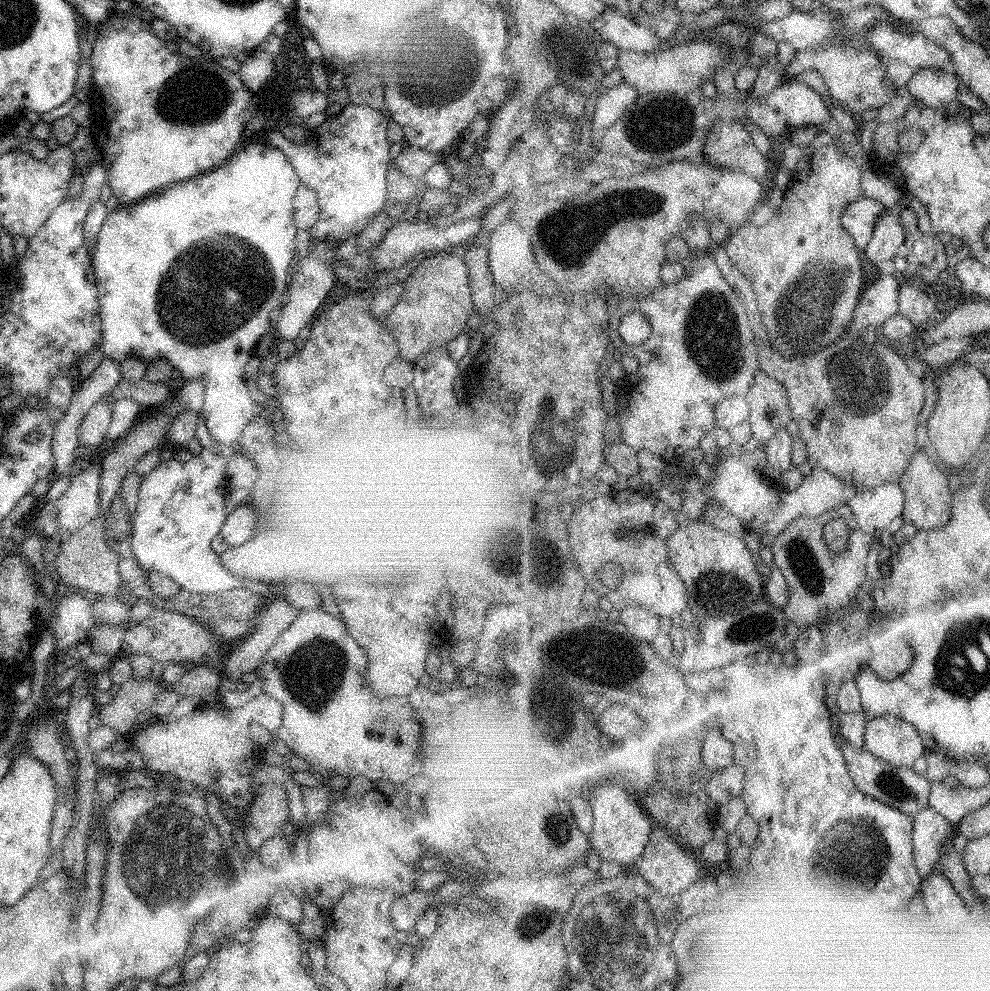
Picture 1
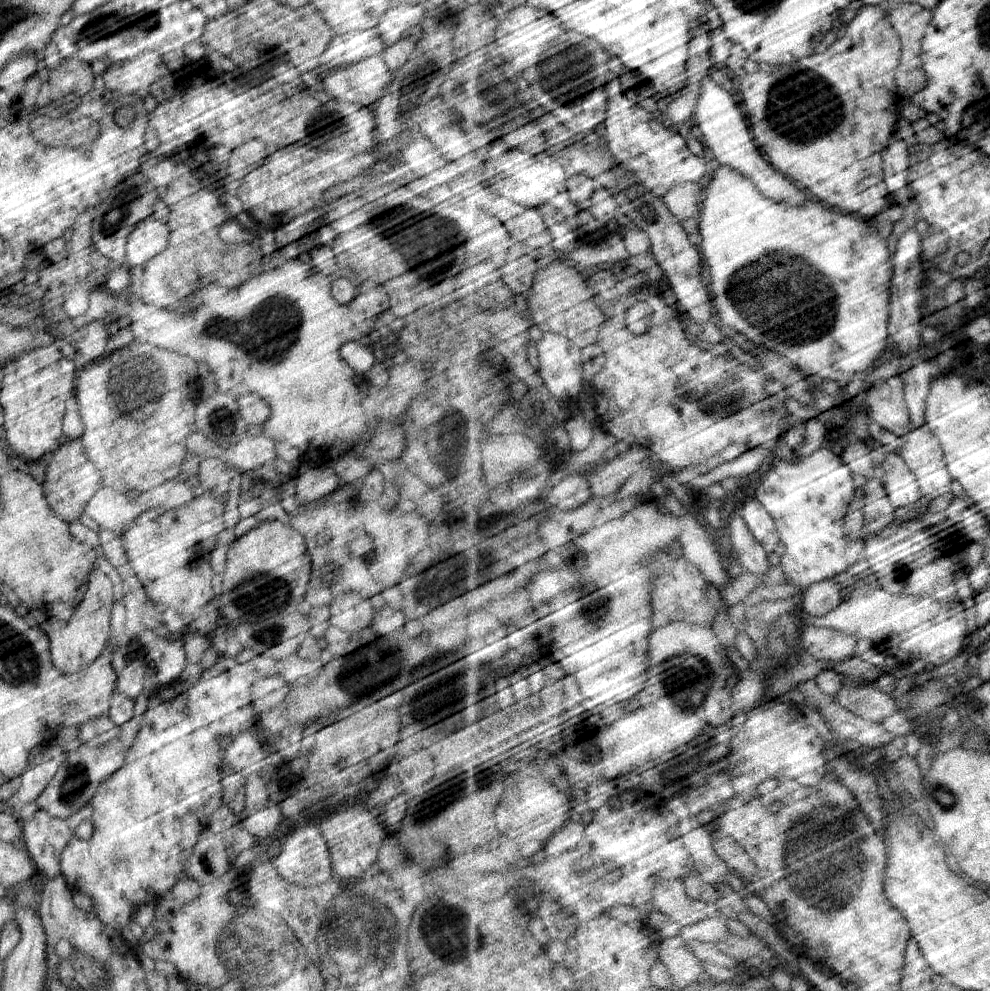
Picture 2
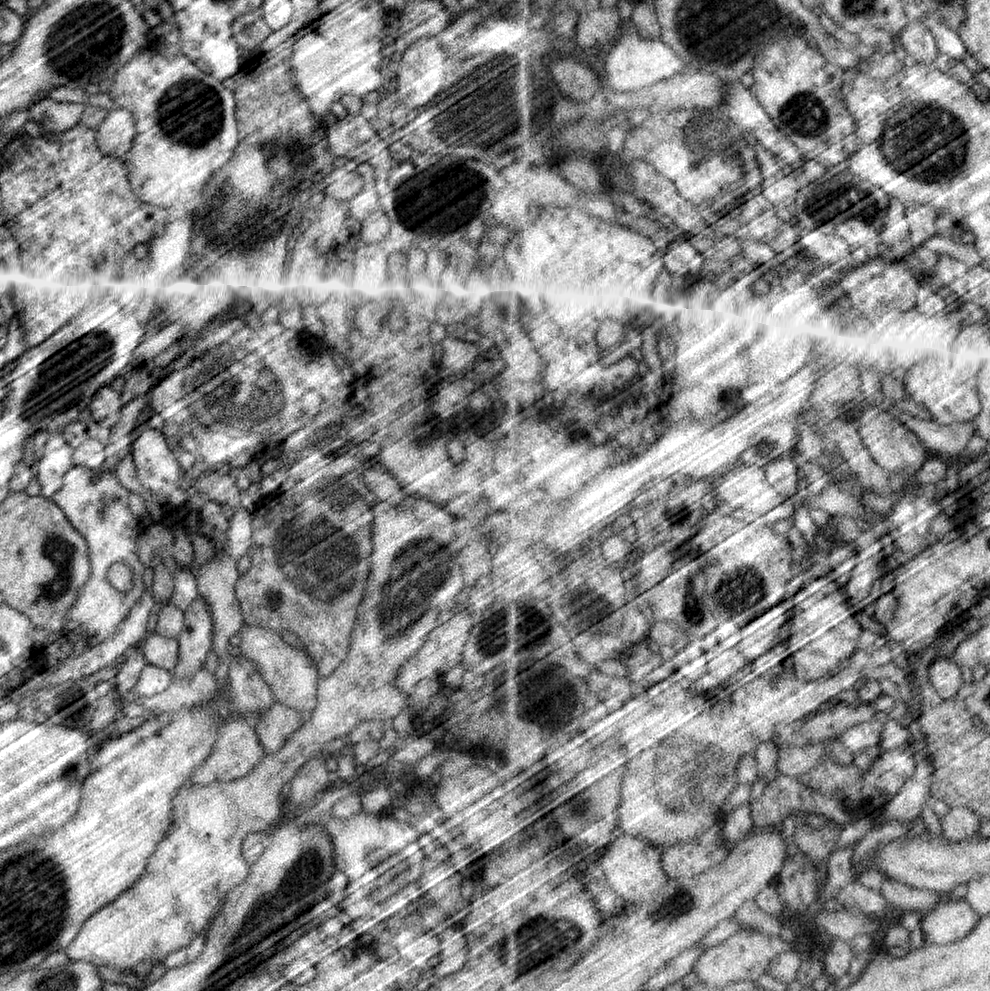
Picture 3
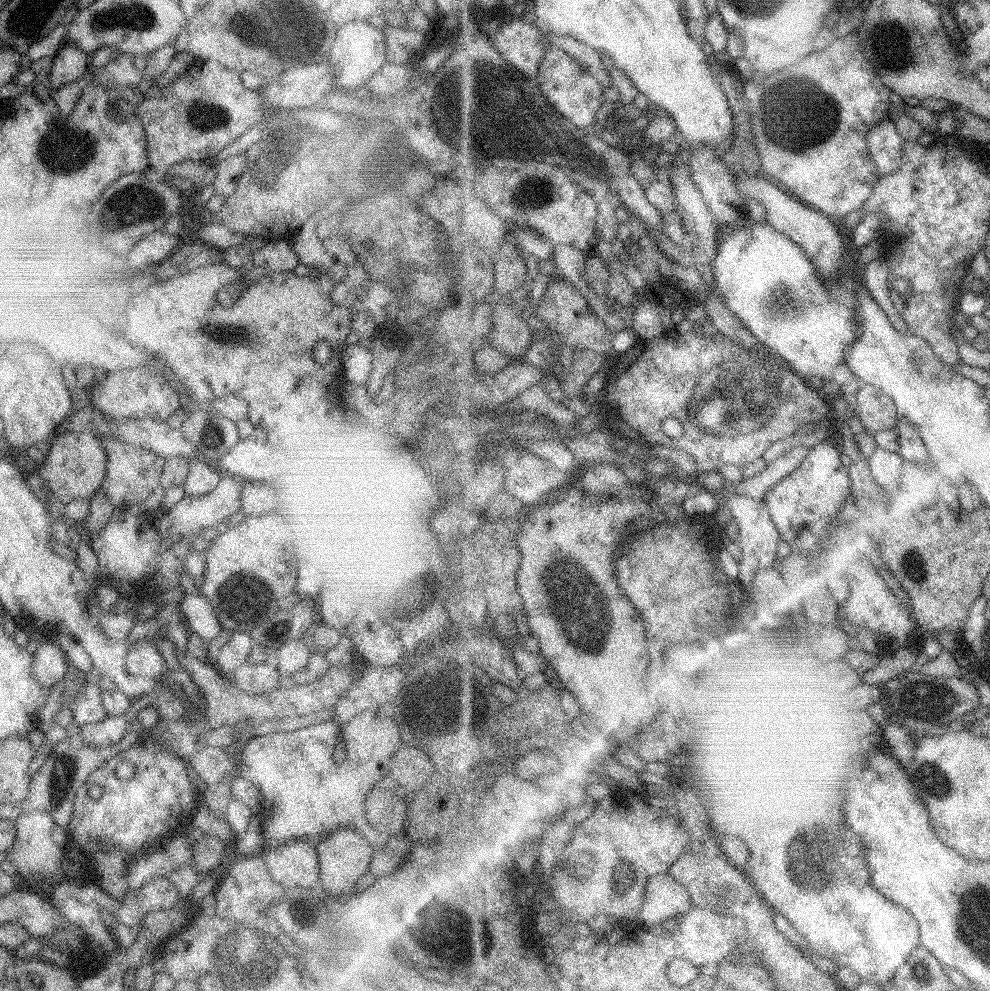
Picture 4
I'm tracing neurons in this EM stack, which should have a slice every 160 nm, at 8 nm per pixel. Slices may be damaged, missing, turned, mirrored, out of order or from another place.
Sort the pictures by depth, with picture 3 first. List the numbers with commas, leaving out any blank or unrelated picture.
3, 4, 2, 1

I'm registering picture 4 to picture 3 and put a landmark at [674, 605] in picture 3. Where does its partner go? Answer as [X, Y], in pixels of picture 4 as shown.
[303, 610]

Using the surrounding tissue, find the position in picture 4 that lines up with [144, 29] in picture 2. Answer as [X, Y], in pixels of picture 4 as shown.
[139, 33]

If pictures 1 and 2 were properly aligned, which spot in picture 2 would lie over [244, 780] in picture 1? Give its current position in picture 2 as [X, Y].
[753, 783]

